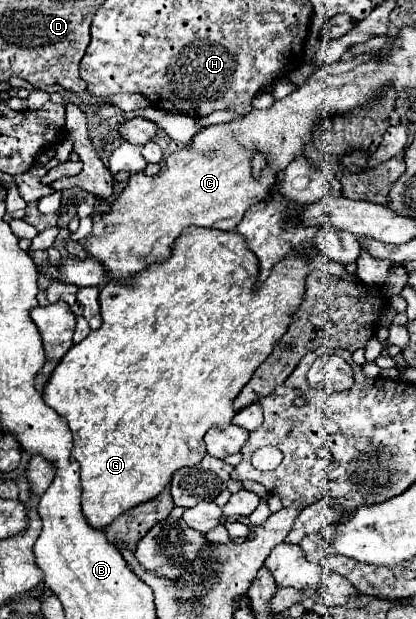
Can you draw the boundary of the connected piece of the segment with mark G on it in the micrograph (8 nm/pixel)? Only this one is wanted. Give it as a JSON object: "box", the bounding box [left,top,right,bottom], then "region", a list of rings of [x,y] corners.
{"box":[45,227,345,529],"region":[[[187,227],[183,231],[183,235],[179,235],[175,247],[173,247],[173,255],[161,263],[161,265],[153,265],[147,271],[139,273],[135,277],[135,285],[117,285],[117,283],[109,283],[101,289],[99,295],[99,303],[101,303],[101,315],[103,315],[103,325],[97,331],[91,331],[81,343],[73,345],[71,351],[61,359],[61,363],[57,365],[57,369],[53,371],[47,387],[45,387],[45,403],[51,409],[57,409],[57,413],[61,417],[67,419],[71,431],[73,431],[73,451],[71,451],[71,459],[79,461],[81,465],[81,485],[83,485],[83,513],[87,517],[87,521],[91,525],[95,525],[97,529],[107,527],[109,523],[113,523],[119,515],[123,515],[125,511],[129,511],[131,507],[145,503],[153,497],[157,497],[165,485],[171,481],[173,473],[181,467],[193,467],[195,463],[199,463],[199,459],[203,459],[207,455],[205,451],[205,443],[203,437],[211,427],[223,429],[231,423],[233,419],[233,401],[239,395],[239,391],[243,389],[243,385],[251,379],[251,375],[255,373],[255,369],[271,355],[271,351],[275,349],[275,345],[279,343],[281,335],[285,335],[289,323],[291,323],[291,315],[295,313],[295,309],[303,303],[303,293],[305,293],[305,279],[311,271],[315,269],[323,269],[327,273],[333,275],[345,275],[345,267],[341,263],[335,263],[331,259],[327,259],[327,255],[319,253],[319,255],[303,255],[299,249],[295,249],[293,253],[287,255],[287,259],[279,261],[273,269],[271,269],[271,277],[265,279],[261,283],[261,287],[257,289],[257,277],[259,277],[259,261],[255,257],[255,253],[251,253],[251,249],[247,247],[245,239],[241,235],[237,235],[235,231],[219,231],[219,229],[205,229],[205,227]]]}

